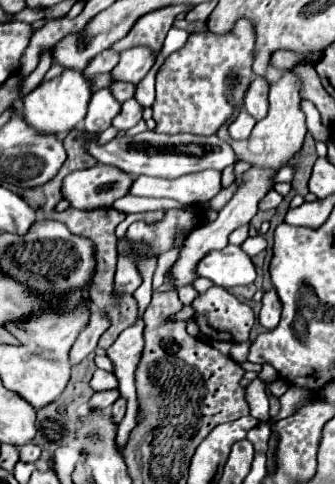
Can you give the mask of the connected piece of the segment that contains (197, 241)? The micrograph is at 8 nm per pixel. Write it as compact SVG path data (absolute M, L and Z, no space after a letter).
M285 73L277 83L271 85L269 89L269 113L265 119L257 121L257 125L253 127L251 135L243 141L233 141L228 134L228 127L232 124L240 113L240 109L236 108L232 117L218 130L216 135L223 141L231 145L237 159L239 161L247 161L251 163L251 167L241 175L239 179L239 187L235 191L235 195L231 197L231 201L219 211L217 219L197 227L185 241L179 259L173 265L173 277L175 277L175 287L183 287L187 283L193 283L197 277L193 277L193 265L197 265L197 261L213 251L213 249L223 249L227 245L227 237L231 231L235 231L241 225L247 225L253 215L257 213L257 203L273 189L275 185L275 175L279 173L281 167L285 167L303 147L305 135L307 135L307 123L305 123L305 115L299 109L301 103L301 95L299 95L299 81L297 77L293 77L291 73Z

